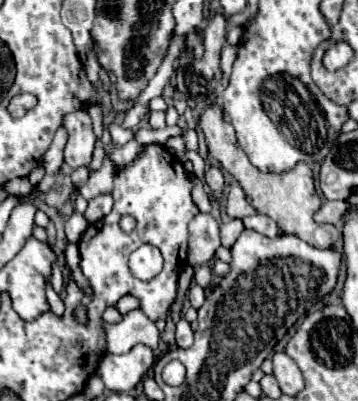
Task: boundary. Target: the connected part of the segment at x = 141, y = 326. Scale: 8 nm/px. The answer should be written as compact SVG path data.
M140 309L126 313L118 325L104 323L104 331L108 339L108 353L128 353L138 343L156 351L160 341L156 325Z

